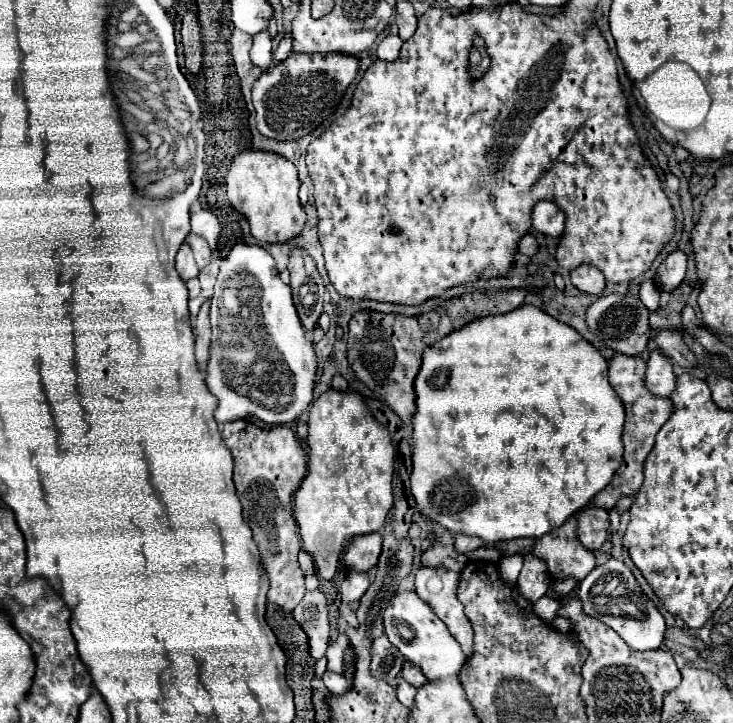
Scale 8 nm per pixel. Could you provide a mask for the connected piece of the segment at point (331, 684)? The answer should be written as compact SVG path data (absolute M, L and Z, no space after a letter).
M326 671L322 680L324 685L328 687L328 691L334 693L334 695L342 695L342 693L348 691L348 683L346 683L346 679L344 679L342 675L338 675L338 673Z

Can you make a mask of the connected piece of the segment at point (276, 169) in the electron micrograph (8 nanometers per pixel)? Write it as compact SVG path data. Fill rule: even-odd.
M242 151L226 177L228 201L232 207L242 213L250 223L250 233L260 243L288 243L298 237L306 223L304 207L298 199L298 173L296 165L282 155L268 151Z

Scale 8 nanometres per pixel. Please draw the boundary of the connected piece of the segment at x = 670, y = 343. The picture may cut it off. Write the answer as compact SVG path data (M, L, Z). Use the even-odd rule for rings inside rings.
M660 331L656 337L658 347L662 349L664 355L668 355L674 363L680 367L694 367L696 365L696 355L688 349L688 345L682 341L682 335L676 331Z

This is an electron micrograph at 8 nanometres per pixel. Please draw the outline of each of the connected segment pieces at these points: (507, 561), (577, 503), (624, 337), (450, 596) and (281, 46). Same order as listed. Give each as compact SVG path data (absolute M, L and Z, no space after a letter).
M506 555L504 559L500 559L498 567L500 567L500 577L506 583L514 585L520 575L520 569L522 569L522 555Z
M522 305L520 309L514 309L512 313L506 315L494 315L494 317L484 317L480 321L472 321L464 329L450 333L436 345L428 347L414 389L416 389L418 409L414 413L414 435L412 435L414 439L414 455L412 455L414 471L410 475L412 493L416 497L422 517L432 523L440 523L452 533L476 535L484 539L484 543L488 545L494 545L504 539L538 539L544 533L552 531L554 527L560 527L570 515L586 507L588 501L592 501L592 497L598 495L610 483L610 479L614 477L616 469L622 463L624 405L608 383L606 359L600 355L600 351L594 345L582 339L576 329L560 323L558 319L550 317L548 313L544 313L534 305Z
M612 293L608 297L594 301L586 311L586 323L588 323L590 331L600 341L604 341L606 347L614 349L616 353L624 353L624 355L638 355L642 351L646 351L648 341L652 337L652 329L650 329L648 319L650 319L650 313L638 297L618 295L618 293Z
M420 567L416 573L416 593L444 621L454 639L462 645L466 657L472 655L472 625L464 615L462 603L456 599L458 573L444 567Z
M284 35L284 37L280 39L276 51L274 51L274 63L280 63L280 61L284 61L284 59L288 57L288 53L290 53L290 49L292 49L290 45L292 45L292 37L290 37L290 35Z

